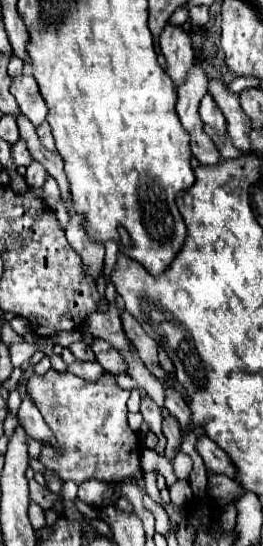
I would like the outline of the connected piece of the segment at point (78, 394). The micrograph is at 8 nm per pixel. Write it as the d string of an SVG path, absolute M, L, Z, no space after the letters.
M51 369L43 377L31 375L27 381L27 391L63 449L57 453L57 449L43 445L39 461L47 469L53 469L63 481L71 479L77 485L87 479L117 483L131 475L137 477L141 487L145 485L139 459L139 437L127 425L125 403L129 399L129 391L117 385L115 375L103 373L101 379L87 381L73 373L57 373Z

